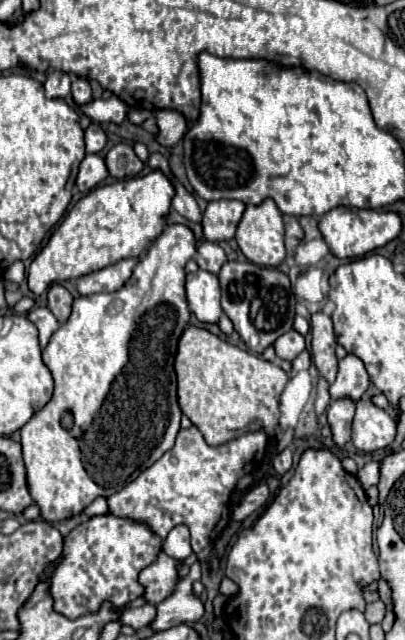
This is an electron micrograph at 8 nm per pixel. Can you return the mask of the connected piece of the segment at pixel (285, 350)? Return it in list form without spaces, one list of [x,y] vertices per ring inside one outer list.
[[[289,331],[285,335],[281,335],[277,341],[275,341],[275,353],[279,359],[285,359],[285,361],[293,361],[303,349],[305,349],[305,339],[297,333],[297,331]]]

